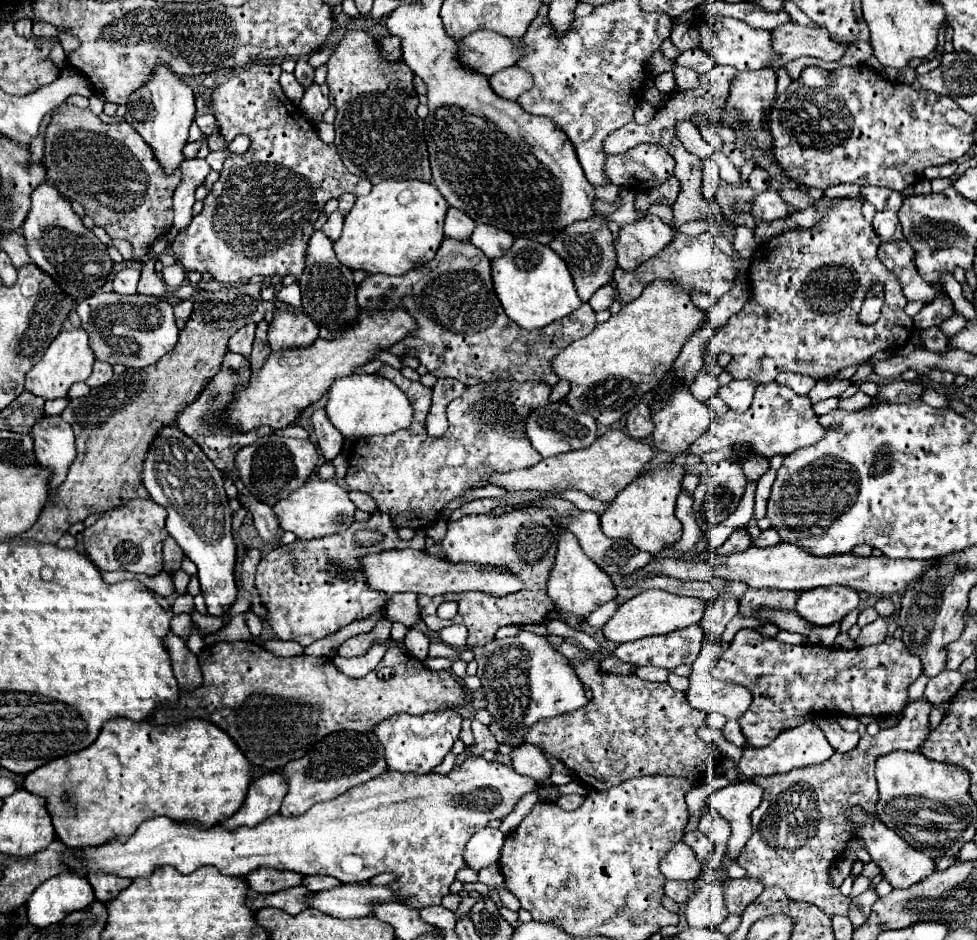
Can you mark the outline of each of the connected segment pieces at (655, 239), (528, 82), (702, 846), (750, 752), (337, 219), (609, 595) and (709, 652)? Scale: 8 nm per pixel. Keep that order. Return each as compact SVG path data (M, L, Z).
M646 216L640 222L632 222L620 228L616 240L618 266L626 272L636 270L648 258L656 256L674 238L674 228L664 224L658 216Z
M510 66L490 76L490 86L498 96L506 100L516 100L520 94L532 88L532 76L520 66Z
M700 830L686 832L686 834L684 834L684 838L682 838L682 842L684 842L684 844L688 844L688 846L696 852L696 856L698 856L698 860L700 860L700 862L706 862L708 854L712 852L712 842L710 842L710 840L700 832Z
M810 720L810 722L804 722L804 724L794 726L790 730L784 730L772 744L764 746L764 748L744 748L738 770L748 778L772 776L772 774L780 774L780 772L790 772L792 768L804 768L804 766L820 764L822 760L828 760L834 752L836 750L826 740L822 728Z
M332 212L332 214L328 216L328 220L326 220L326 224L322 226L324 234L326 234L332 242L336 242L336 240L340 238L340 232L342 232L342 222L344 222L344 216L342 216L340 212Z
M560 518L560 542L558 542L558 554L556 554L556 566L550 574L548 580L548 596L554 602L556 610L564 616L564 618L578 618L580 622L584 622L588 618L588 614L592 614L598 606L610 602L616 598L616 588L612 586L612 580L608 574L600 572L600 568L582 552L578 540L574 538L574 534L570 534L566 530L566 518Z
M706 638L704 644L702 644L702 652L700 652L698 660L696 660L694 666L692 666L690 690L686 692L686 698L688 698L690 706L696 708L696 710L702 710L702 712L718 712L718 714L724 714L726 718L738 720L738 718L750 708L750 704L752 704L752 696L750 696L748 688L738 686L738 684L732 684L732 682L720 682L720 680L716 680L716 678L710 674L714 662L720 658L720 654L722 654L720 640Z

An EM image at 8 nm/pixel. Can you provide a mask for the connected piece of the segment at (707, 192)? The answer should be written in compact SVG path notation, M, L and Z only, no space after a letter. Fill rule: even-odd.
M704 158L702 166L704 166L704 196L706 200L714 200L718 190L718 166L710 158Z

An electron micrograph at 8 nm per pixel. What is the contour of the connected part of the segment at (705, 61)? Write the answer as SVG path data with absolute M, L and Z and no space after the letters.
M694 48L694 50L688 50L688 52L682 52L674 64L680 64L680 66L688 66L692 70L696 70L698 74L706 74L712 70L714 66L714 60L702 50L702 48Z

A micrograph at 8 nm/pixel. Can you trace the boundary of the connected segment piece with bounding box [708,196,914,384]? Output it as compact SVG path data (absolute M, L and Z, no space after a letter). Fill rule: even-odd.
M822 198L818 206L832 206L830 212L810 230L790 230L780 236L774 236L768 246L758 248L758 258L752 264L752 286L754 296L752 302L746 304L736 316L722 326L708 344L708 354L730 354L732 360L726 370L736 380L752 380L754 384L768 384L780 372L798 372L808 374L814 380L820 380L828 374L836 374L838 370L866 362L878 350L894 350L904 346L914 330L914 322L906 316L904 306L906 298L902 288L892 272L888 272L876 256L880 246L880 238L872 230L862 216L862 202L854 198ZM872 282L884 282L884 308L882 316L872 326L862 326L858 322L858 312L864 302L864 296Z

